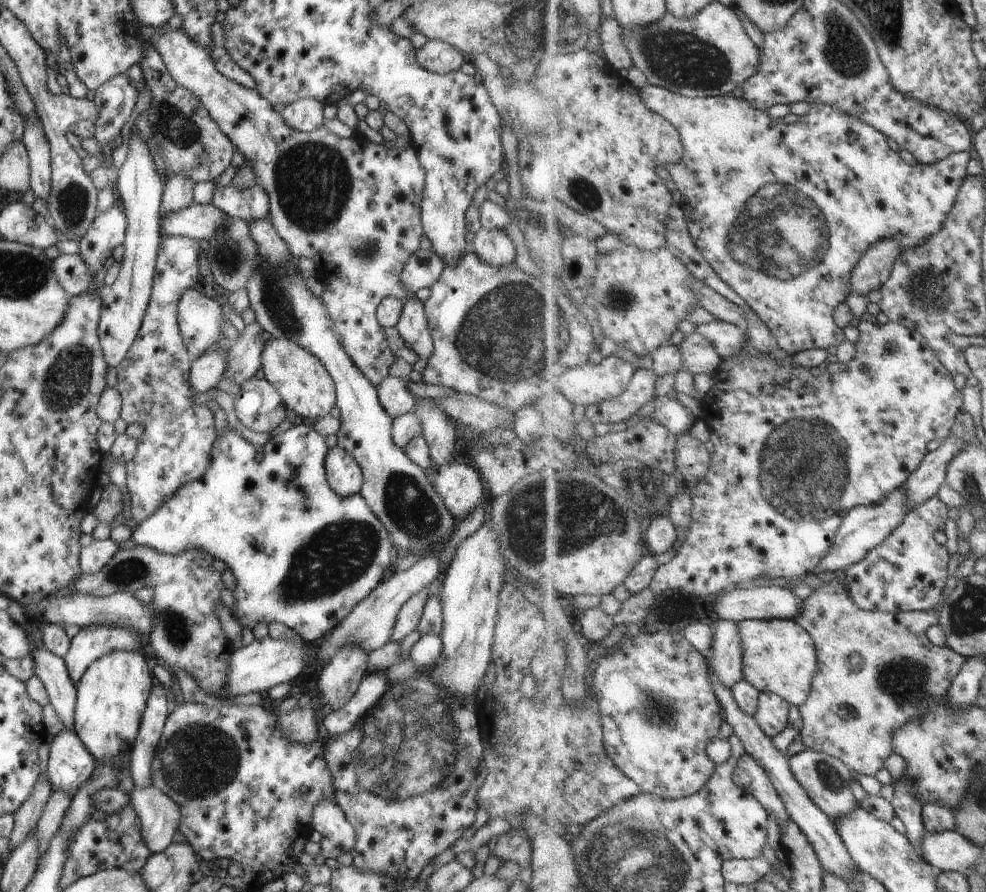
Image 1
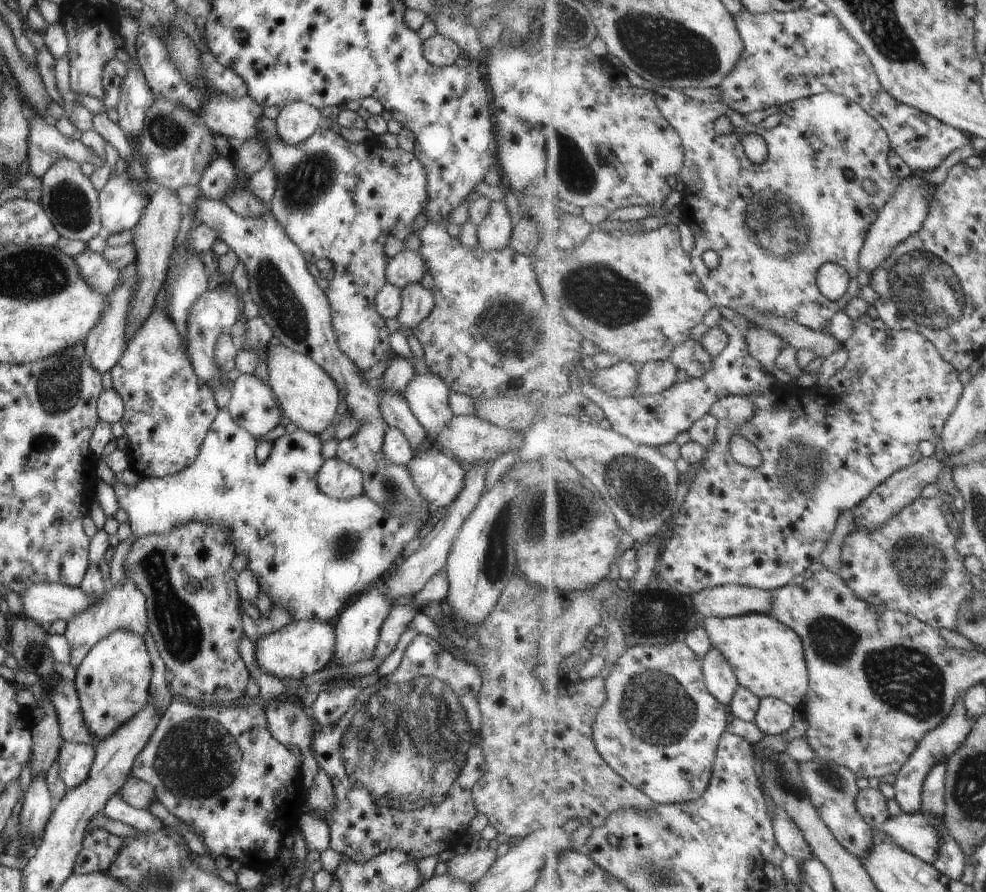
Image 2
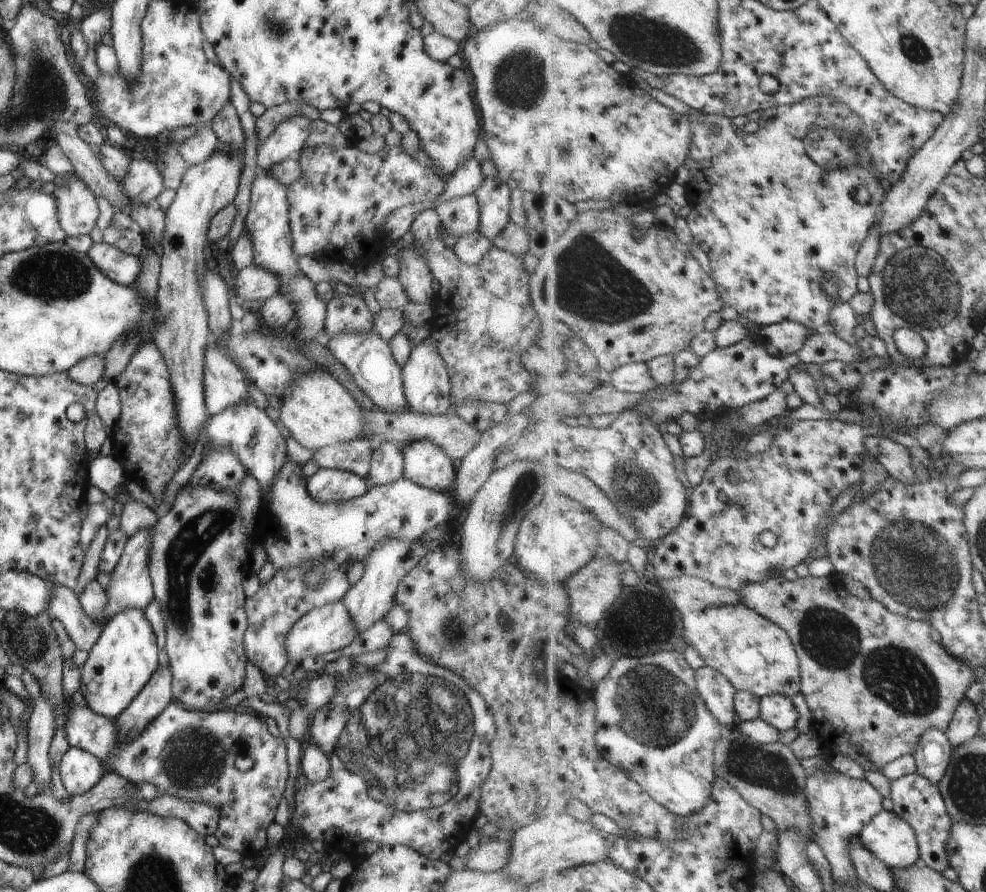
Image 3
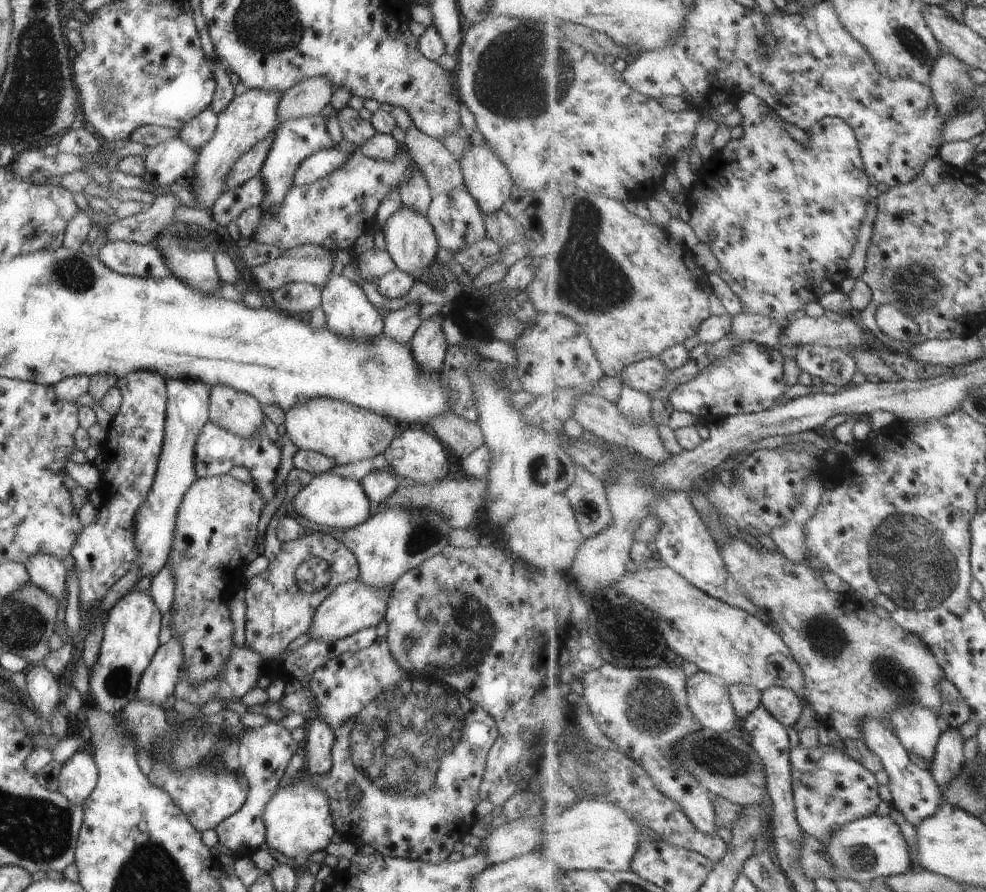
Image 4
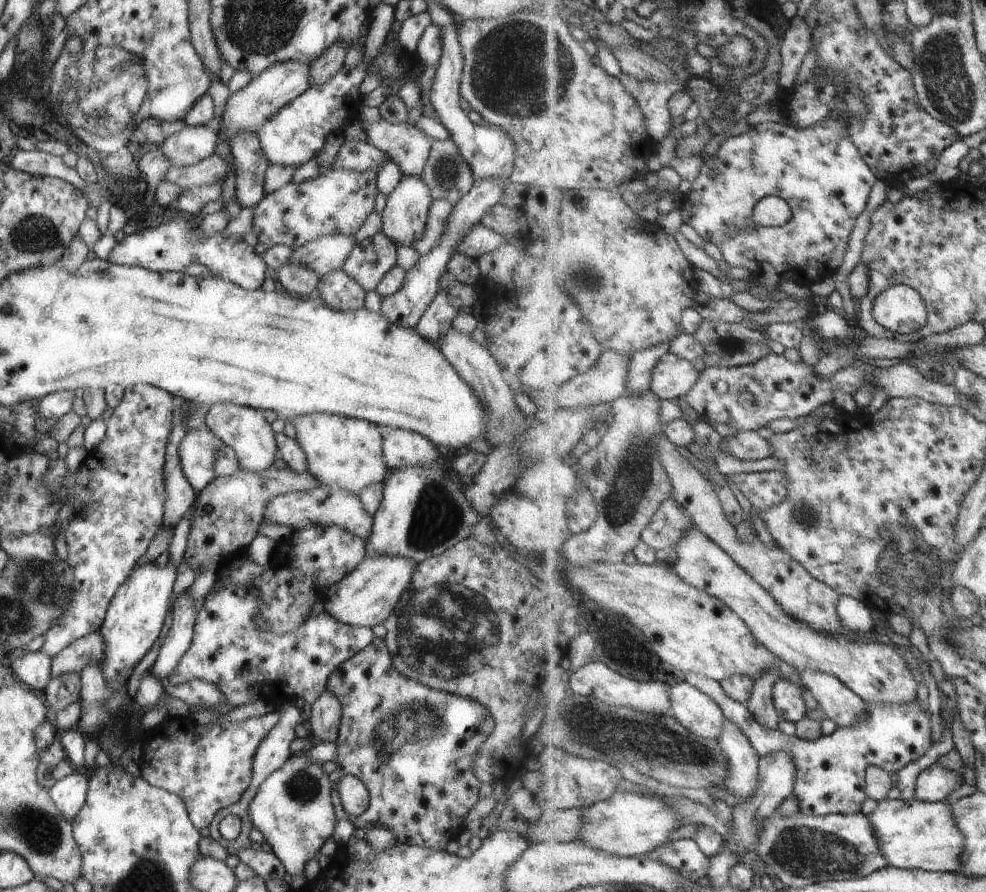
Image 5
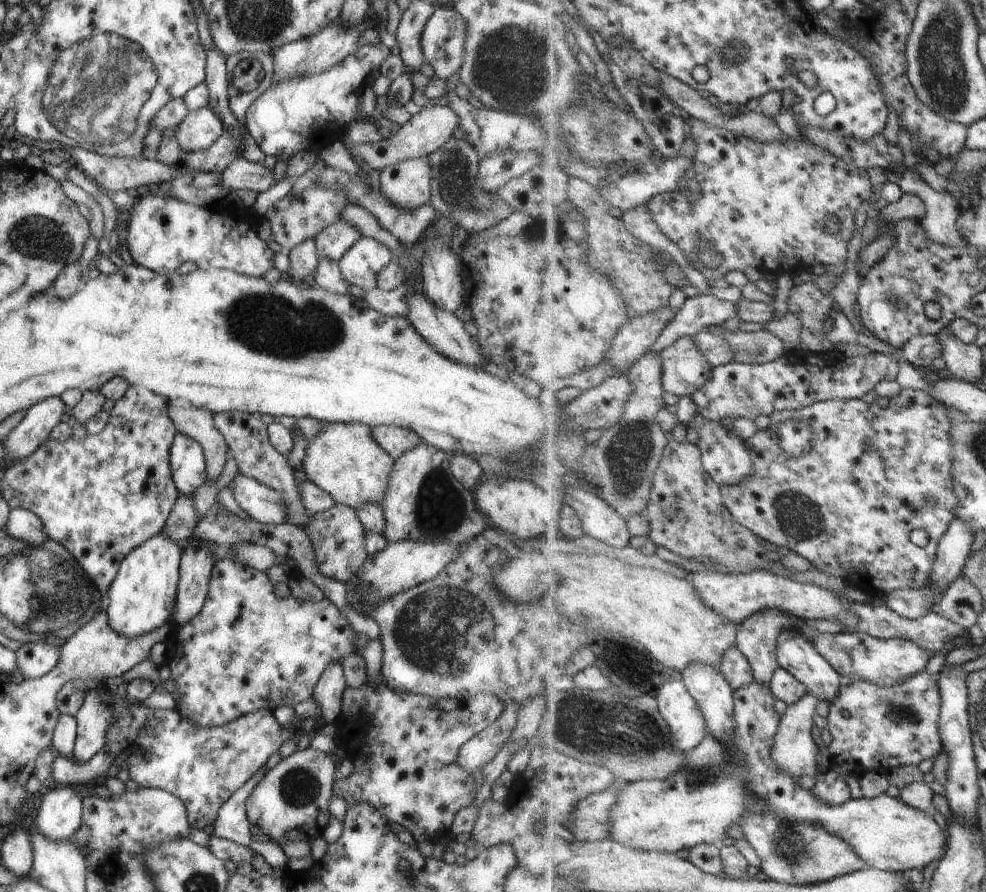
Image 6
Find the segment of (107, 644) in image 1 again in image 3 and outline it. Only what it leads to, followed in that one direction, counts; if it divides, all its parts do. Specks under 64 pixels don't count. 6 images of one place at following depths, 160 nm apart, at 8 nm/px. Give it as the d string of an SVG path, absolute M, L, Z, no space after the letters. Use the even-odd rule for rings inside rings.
M152 527L147 530L137 530L137 533L127 538L121 556L117 564L110 572L106 584L106 603L102 610L102 624L113 618L118 612L125 609L137 609L143 611L152 597L152 584L148 569L148 550L150 545L150 534ZM53 585L45 612L50 619L59 620L77 650L88 650L99 638L102 626L88 617L81 608L76 594L64 586Z

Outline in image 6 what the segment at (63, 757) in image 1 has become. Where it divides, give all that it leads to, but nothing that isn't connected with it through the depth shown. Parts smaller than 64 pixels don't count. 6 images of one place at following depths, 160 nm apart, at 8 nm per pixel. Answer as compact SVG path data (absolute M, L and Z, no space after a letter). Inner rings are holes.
M53 784L43 791L31 828L52 841L72 840L81 809L82 800L72 786Z

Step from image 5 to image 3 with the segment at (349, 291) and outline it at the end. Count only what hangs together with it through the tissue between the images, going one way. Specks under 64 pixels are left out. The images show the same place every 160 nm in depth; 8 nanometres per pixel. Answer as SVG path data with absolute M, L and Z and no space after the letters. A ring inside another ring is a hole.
M338 332L330 338L328 345L333 358L345 366L354 383L379 410L386 413L402 413L406 410L400 366L393 360L389 345L377 333Z

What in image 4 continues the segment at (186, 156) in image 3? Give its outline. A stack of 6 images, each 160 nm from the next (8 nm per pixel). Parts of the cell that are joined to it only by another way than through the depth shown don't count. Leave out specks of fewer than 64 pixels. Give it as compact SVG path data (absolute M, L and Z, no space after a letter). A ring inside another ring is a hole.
M207 106L180 128L178 138L190 149L200 149L213 136L215 129L216 114Z

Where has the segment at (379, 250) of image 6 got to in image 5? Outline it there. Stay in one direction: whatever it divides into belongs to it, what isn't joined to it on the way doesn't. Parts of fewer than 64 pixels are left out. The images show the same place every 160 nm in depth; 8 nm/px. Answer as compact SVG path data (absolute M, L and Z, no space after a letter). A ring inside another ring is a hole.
M381 232L353 245L341 270L365 292L374 291L386 270L395 265L395 245Z

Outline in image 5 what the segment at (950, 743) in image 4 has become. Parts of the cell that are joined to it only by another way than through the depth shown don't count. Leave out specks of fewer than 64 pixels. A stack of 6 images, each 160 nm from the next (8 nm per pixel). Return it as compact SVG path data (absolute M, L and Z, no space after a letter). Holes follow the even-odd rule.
M936 762L918 776L915 796L920 801L936 803L947 800L949 793L959 788L963 783L965 783L963 774L947 769Z

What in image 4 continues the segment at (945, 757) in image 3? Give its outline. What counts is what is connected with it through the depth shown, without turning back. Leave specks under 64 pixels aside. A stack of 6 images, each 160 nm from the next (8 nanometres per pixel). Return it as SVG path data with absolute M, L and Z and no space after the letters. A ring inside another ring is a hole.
M906 703L890 717L903 746L920 756L929 770L943 731L941 720L920 703Z

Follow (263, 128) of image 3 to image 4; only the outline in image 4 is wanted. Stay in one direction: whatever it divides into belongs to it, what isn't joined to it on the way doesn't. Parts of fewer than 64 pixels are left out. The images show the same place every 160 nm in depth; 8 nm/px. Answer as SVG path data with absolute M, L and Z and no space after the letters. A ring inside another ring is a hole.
M325 77L300 80L288 88L277 101L279 122L319 114L328 104L332 92L332 84Z

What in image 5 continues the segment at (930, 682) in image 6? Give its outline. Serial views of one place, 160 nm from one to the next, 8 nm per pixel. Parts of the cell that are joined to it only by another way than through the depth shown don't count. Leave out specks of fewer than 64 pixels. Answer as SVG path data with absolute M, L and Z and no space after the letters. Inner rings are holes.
M694 672L684 673L684 680L712 696L721 705L726 718L745 733L760 756L767 756L774 751L785 751L793 757L798 769L793 795L798 799L799 811L807 816L863 812L863 804L870 798L866 770L871 765L881 767L888 773L896 773L909 762L925 756L932 745L931 714L921 710L918 700L908 705L867 703L868 716L861 725L837 726L837 730L829 736L823 736L819 740L805 740L796 734L785 735L779 729L772 731L765 728L751 714L746 704L732 699L716 680Z

